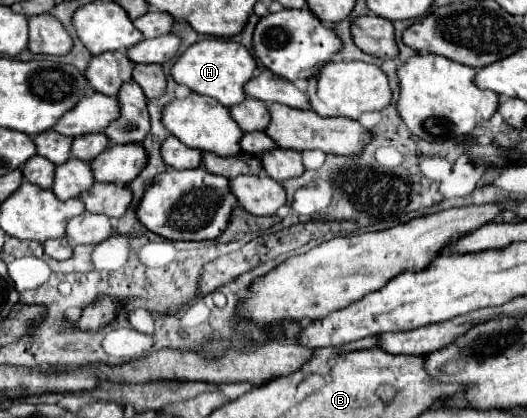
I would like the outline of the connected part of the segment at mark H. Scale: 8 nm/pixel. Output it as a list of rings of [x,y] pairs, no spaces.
[[[201,39],[175,61],[175,65],[171,67],[171,77],[175,83],[185,85],[195,93],[213,97],[223,107],[231,107],[245,99],[243,85],[253,77],[255,67],[255,59],[241,43],[225,39]]]

